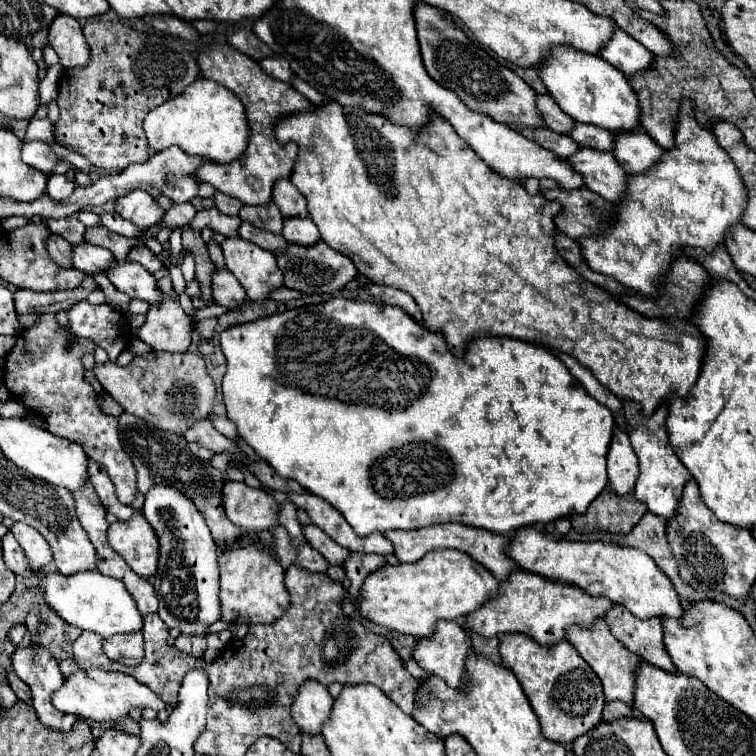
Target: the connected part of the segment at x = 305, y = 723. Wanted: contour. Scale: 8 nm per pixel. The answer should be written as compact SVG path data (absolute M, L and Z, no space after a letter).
M308 679L306 683L302 683L302 689L298 689L290 713L302 731L320 733L322 725L326 723L326 717L330 715L332 703L334 699L330 697L328 689Z

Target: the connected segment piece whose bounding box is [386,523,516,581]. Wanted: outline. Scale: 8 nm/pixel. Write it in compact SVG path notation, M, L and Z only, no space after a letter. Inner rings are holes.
M444 523L444 525L414 529L414 531L388 531L386 539L390 539L390 543L394 543L394 555L398 557L400 563L414 563L432 549L452 547L452 549L468 553L474 561L478 561L482 567L486 567L498 581L506 581L506 575L510 575L516 569L516 563L504 555L506 541L508 541L506 537L494 535L490 531L482 531L476 527L466 527L462 523Z

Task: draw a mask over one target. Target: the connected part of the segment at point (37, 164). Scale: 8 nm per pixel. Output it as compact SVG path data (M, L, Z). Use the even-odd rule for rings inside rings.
M42 141L22 143L22 161L26 161L30 167L46 175L56 167L56 159L58 157L52 153L48 143L42 143Z

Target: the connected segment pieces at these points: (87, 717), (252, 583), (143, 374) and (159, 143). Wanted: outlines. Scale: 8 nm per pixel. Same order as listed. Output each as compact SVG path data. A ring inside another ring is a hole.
M76 669L68 677L64 677L62 685L64 685L62 689L54 691L52 705L62 713L74 713L82 721L110 727L120 717L128 715L128 711L134 707L140 707L140 709L150 707L156 711L164 711L164 701L154 691L150 691L146 685L138 683L132 675L126 675L126 673L102 671L102 669L90 669L90 671Z
M254 545L238 551L224 551L218 555L220 567L220 619L226 623L274 623L278 621L288 605L290 595L284 587L284 569L278 559Z
M150 351L148 355L134 357L134 361L126 367L120 367L116 363L106 361L104 365L94 363L94 375L104 387L108 395L112 395L128 413L146 419L152 425L160 425L172 433L182 435L190 425L194 425L200 419L208 419L212 415L212 401L216 395L214 383L210 375L206 373L206 365L202 355L198 353L162 353L162 351Z
M202 77L186 87L184 93L154 107L144 119L144 133L148 137L148 145L156 153L170 145L178 145L184 153L206 157L218 165L238 159L238 155L246 151L246 143L250 139L250 127L240 99L220 83Z

